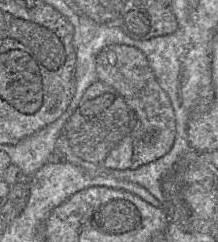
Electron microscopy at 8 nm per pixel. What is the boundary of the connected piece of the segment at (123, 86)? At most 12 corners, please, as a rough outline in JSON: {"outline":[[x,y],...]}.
{"outline":[[104,47],[98,80],[138,124],[102,165],[137,169],[167,154],[176,117],[143,52]]}

